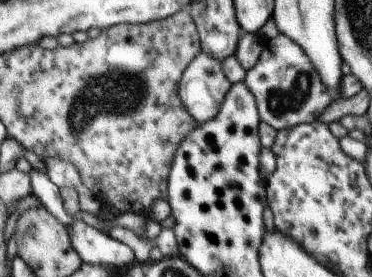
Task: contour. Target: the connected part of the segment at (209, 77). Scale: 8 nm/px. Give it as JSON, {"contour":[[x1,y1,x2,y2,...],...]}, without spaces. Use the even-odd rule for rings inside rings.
{"contour":[[200,49,200,52,195,56,195,59,184,71,179,89,177,89,177,95,182,99,188,112,198,123,201,123,213,119,219,113,225,96,231,86,232,83,223,73,222,63]]}

